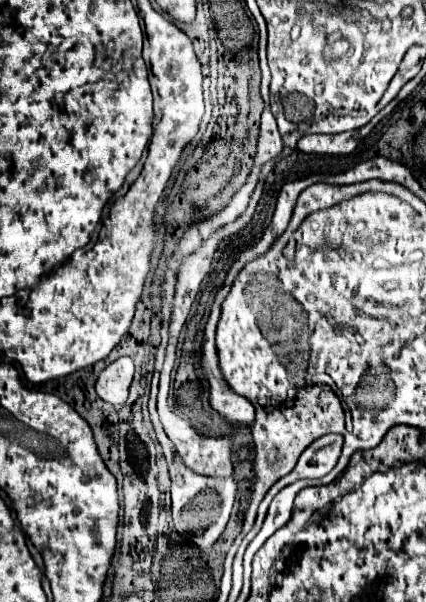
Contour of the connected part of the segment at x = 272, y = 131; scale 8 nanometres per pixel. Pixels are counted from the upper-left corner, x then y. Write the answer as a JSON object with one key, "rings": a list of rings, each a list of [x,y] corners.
{"rings":[[[266,103],[266,109],[262,113],[262,123],[260,123],[260,141],[258,141],[258,153],[254,157],[252,175],[258,177],[264,163],[270,159],[276,159],[282,153],[282,149],[284,149],[284,143],[282,143],[282,137],[278,133],[276,119],[270,111],[270,103]]]}

